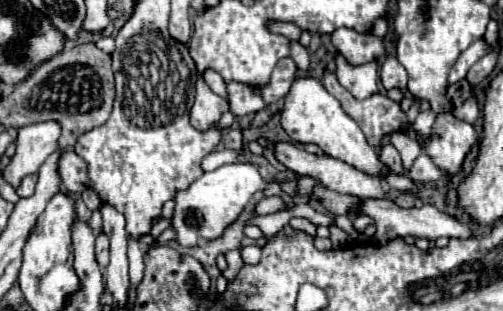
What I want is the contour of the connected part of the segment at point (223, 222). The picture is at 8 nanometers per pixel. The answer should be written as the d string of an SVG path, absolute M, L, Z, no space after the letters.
M234 162L234 164L224 164L216 168L214 172L204 172L196 182L190 184L188 190L178 192L174 202L174 216L172 216L172 226L176 230L176 240L182 246L196 246L196 240L202 236L206 240L222 236L224 228L232 224L244 206L250 202L254 192L264 190L266 196L280 196L287 208L293 208L295 203L292 197L284 192L279 184L275 182L264 182L258 168L250 162Z

